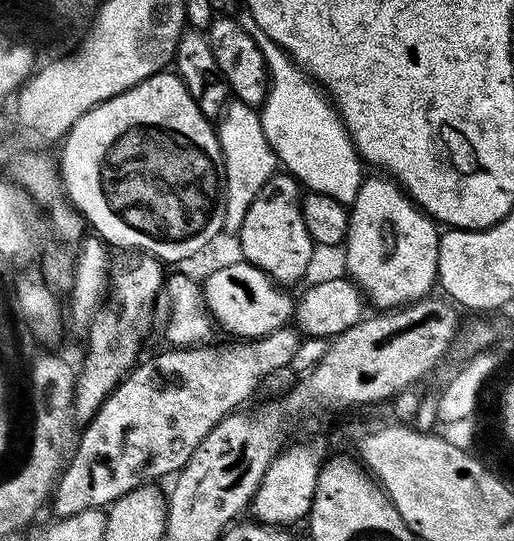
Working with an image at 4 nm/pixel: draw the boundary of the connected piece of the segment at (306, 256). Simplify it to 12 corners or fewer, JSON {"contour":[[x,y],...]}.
{"contour":[[275,174],[239,232],[243,259],[300,284],[312,239],[302,185]]}

